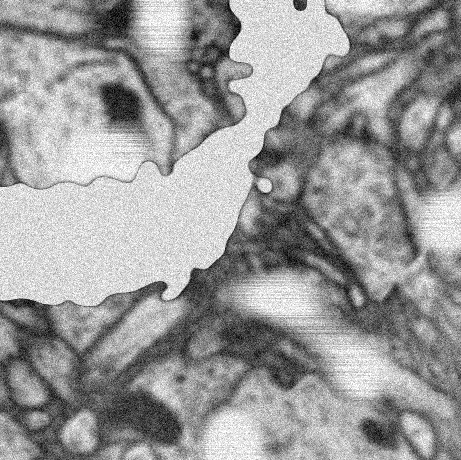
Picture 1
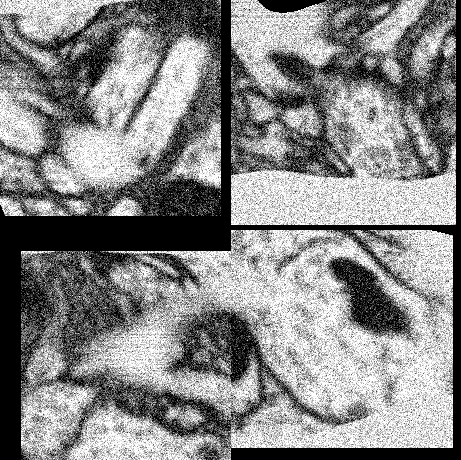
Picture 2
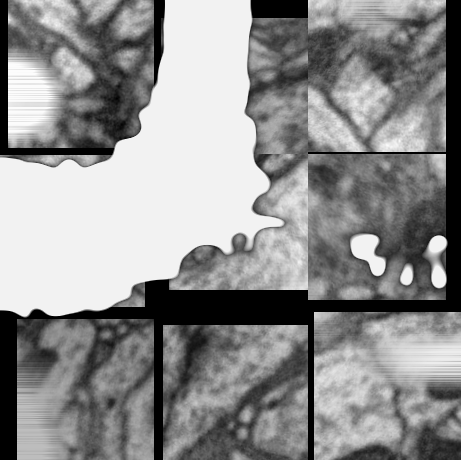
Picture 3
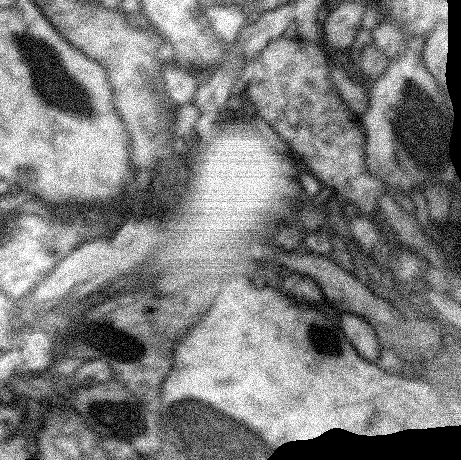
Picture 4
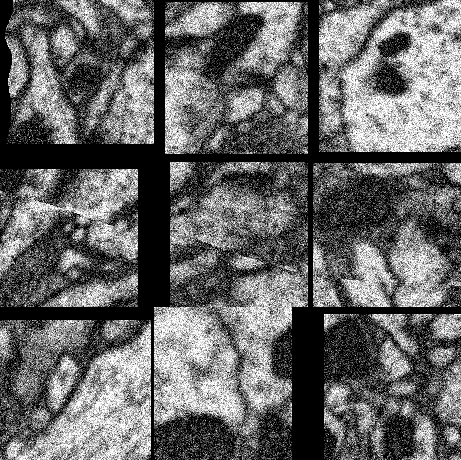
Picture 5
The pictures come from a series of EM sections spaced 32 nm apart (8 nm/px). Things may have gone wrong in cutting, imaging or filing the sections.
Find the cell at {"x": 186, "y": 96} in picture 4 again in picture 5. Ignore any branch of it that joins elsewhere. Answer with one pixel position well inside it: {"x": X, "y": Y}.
{"x": 296, "y": 85}

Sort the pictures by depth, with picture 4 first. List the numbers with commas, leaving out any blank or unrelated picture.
4, 1, 2, 3, 5

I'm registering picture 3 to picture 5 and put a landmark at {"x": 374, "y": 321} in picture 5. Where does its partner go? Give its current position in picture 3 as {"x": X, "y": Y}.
{"x": 42, "y": 26}

